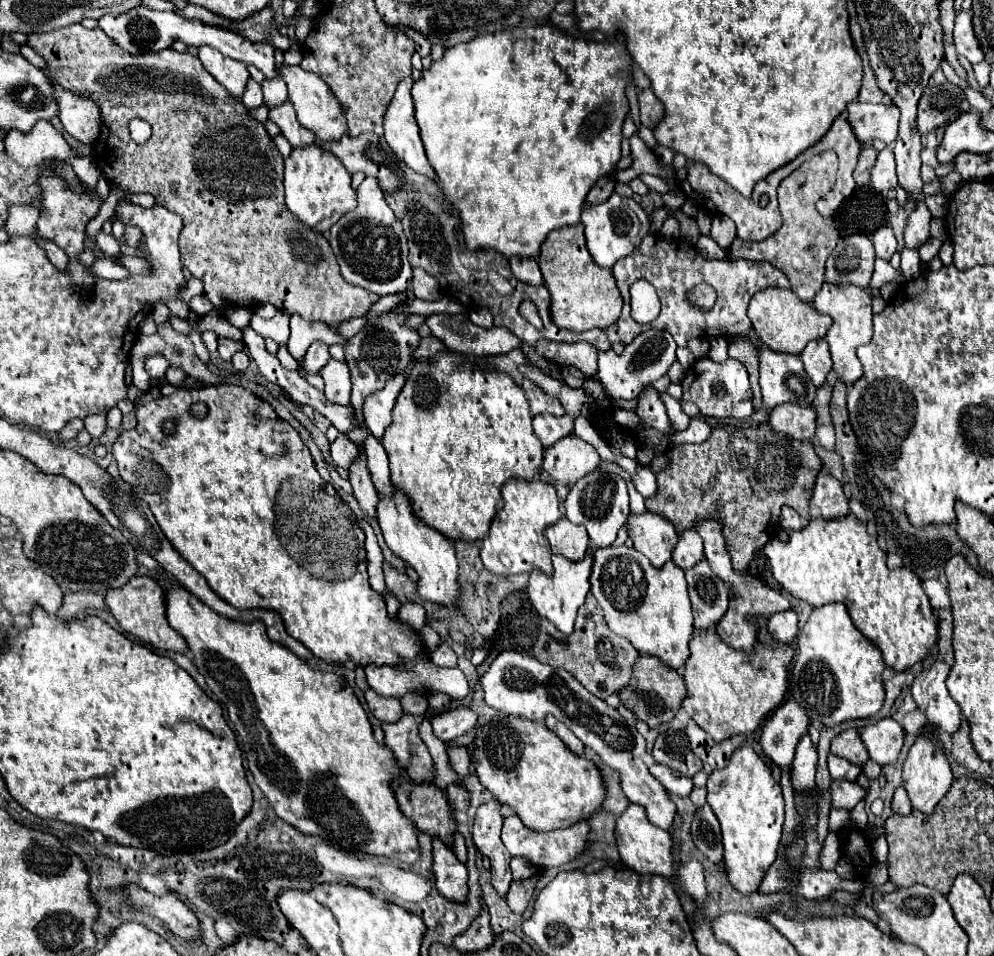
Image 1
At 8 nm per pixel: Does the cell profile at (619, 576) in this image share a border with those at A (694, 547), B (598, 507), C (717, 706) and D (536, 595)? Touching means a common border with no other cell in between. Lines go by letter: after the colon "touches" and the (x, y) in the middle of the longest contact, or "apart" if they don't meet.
A: touches (678, 564)
B: touches (602, 547)
C: touches (688, 649)
D: touches (591, 569)

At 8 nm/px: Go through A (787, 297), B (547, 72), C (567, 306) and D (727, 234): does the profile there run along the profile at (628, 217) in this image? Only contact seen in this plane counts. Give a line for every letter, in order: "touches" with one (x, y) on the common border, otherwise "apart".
A: apart
B: touches (580, 214)
C: touches (588, 250)
D: apart

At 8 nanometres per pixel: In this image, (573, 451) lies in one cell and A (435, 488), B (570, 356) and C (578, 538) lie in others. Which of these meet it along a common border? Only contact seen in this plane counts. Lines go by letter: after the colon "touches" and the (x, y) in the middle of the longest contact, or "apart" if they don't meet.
A: touches (542, 460)
B: apart
C: apart

